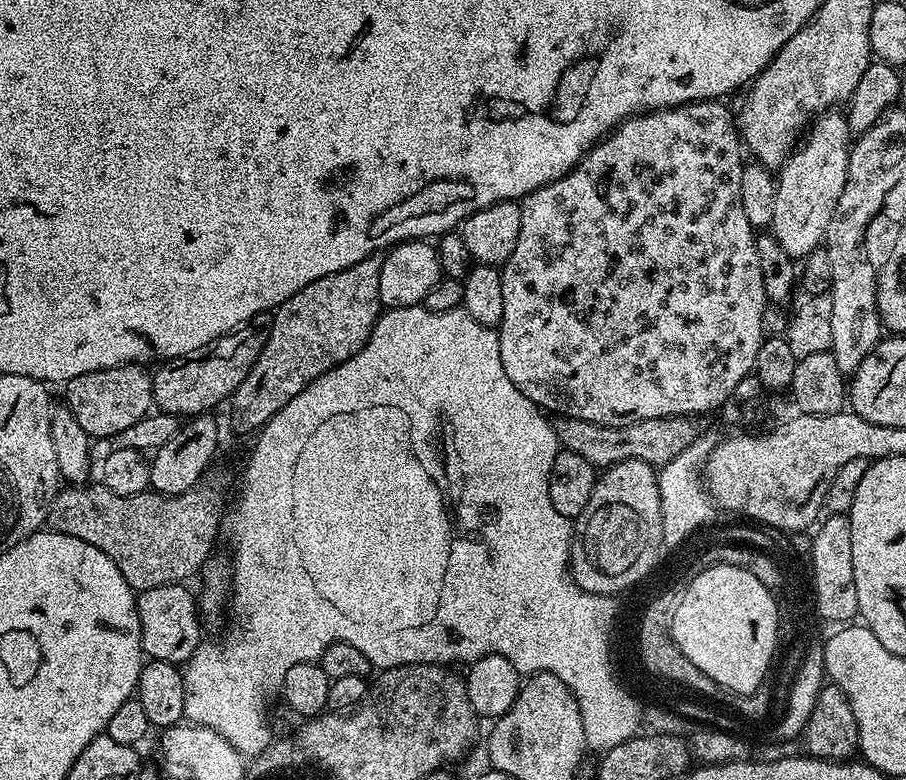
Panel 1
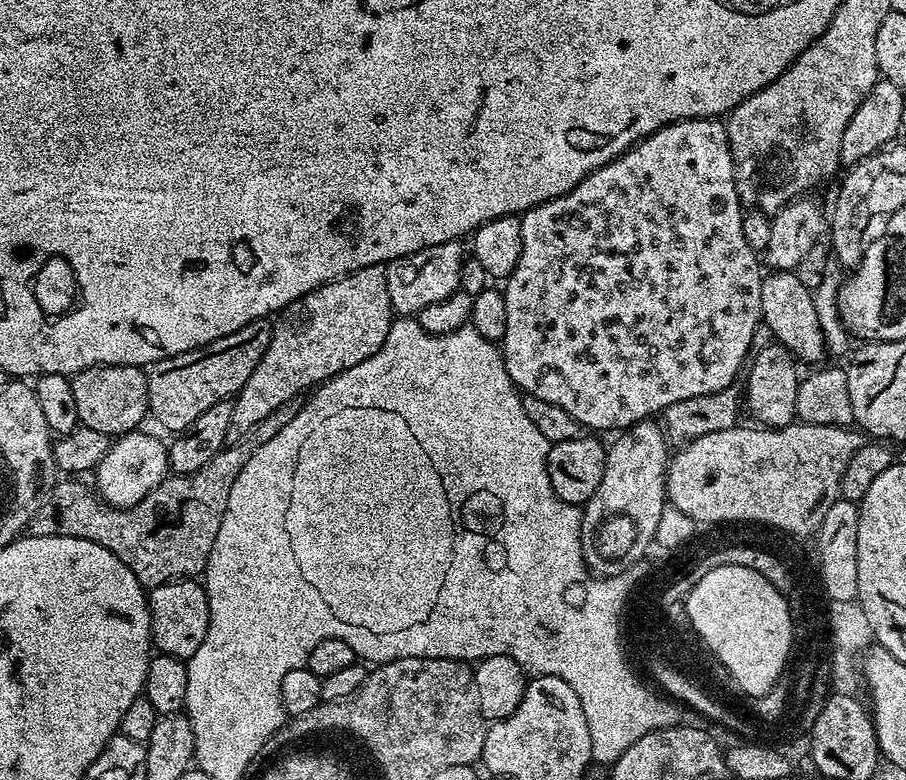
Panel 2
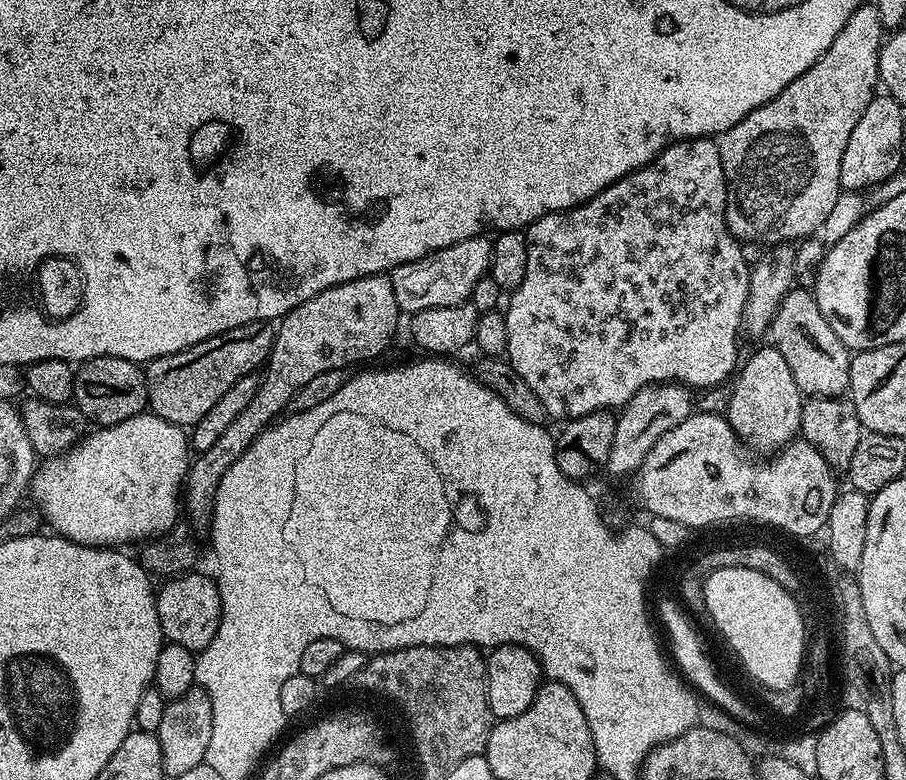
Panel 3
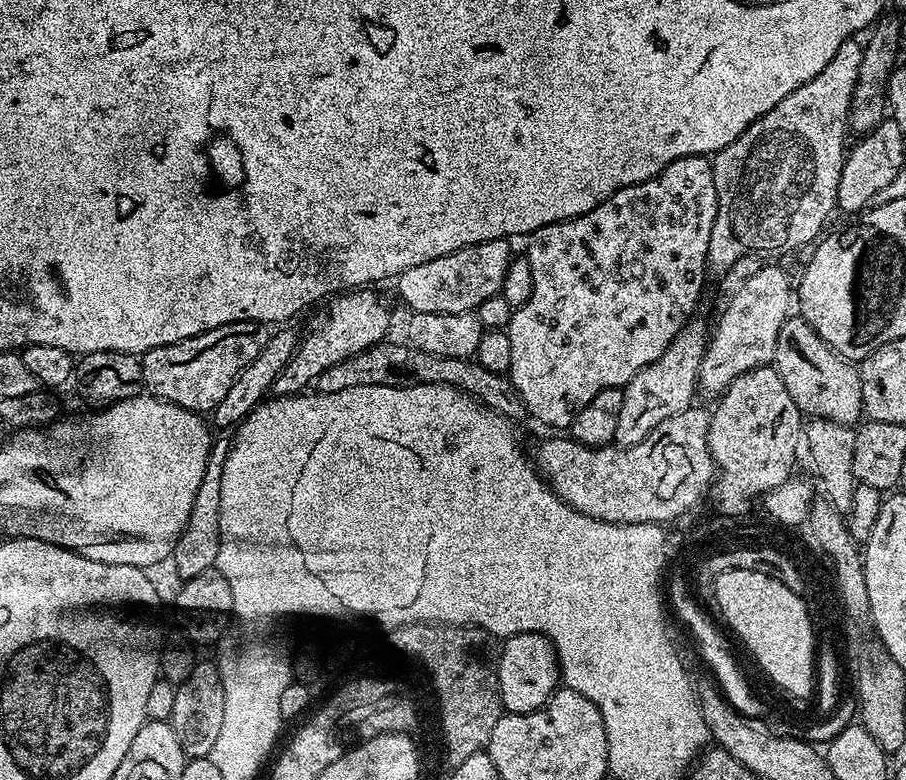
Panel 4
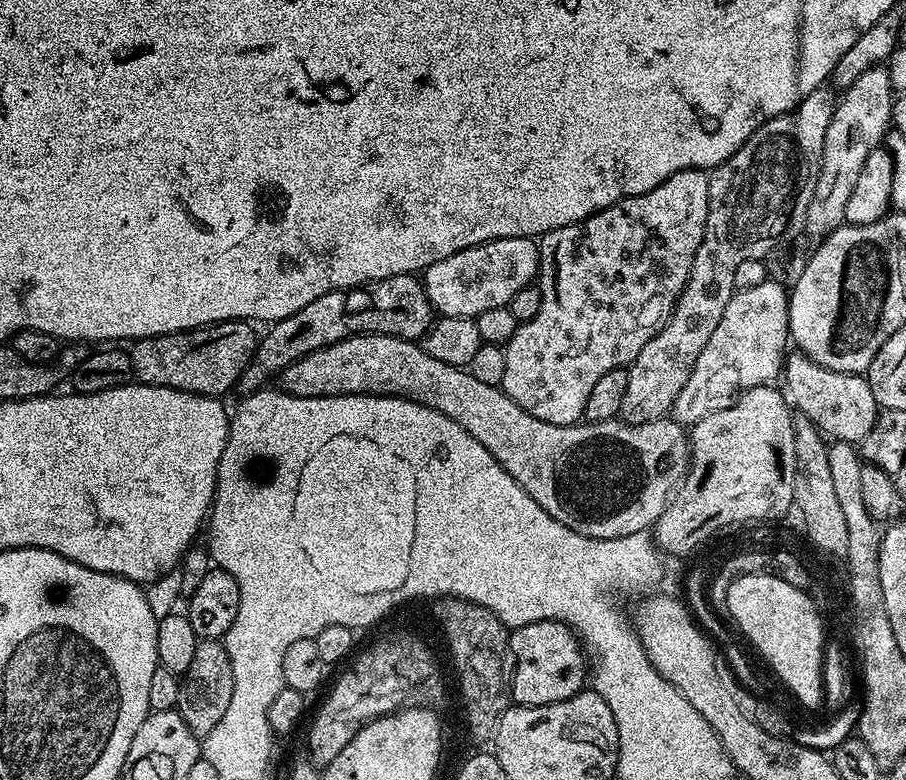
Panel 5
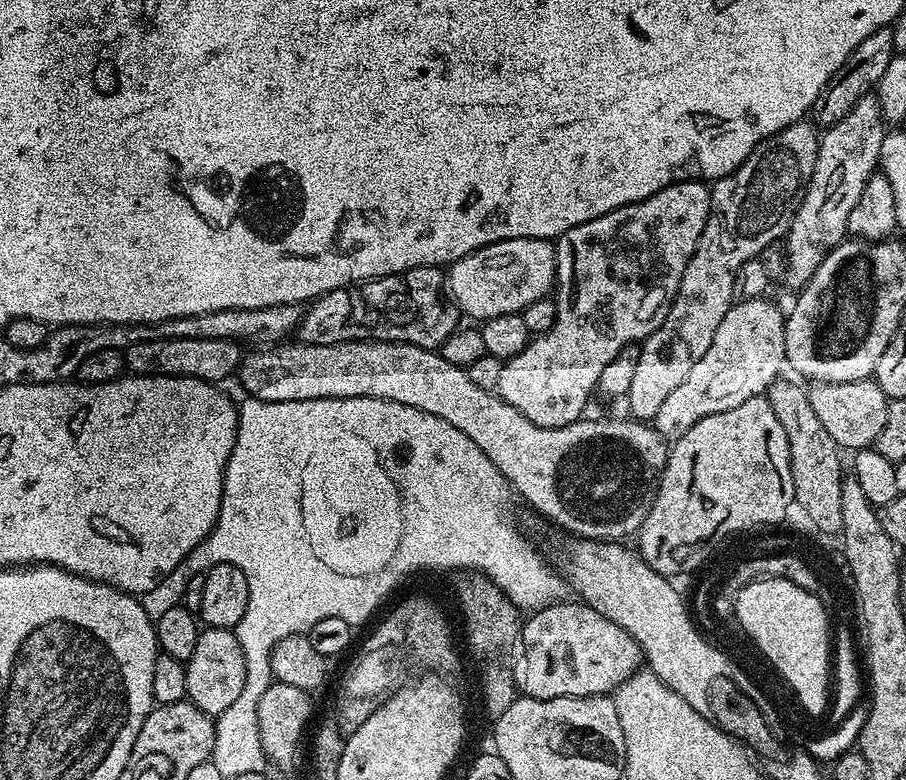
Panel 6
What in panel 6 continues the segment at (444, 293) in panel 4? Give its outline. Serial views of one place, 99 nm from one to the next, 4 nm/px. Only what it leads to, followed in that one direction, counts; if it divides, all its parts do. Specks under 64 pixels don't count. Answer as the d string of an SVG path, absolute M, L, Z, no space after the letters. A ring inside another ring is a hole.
M514 238L488 244L454 261L446 272L446 292L451 303L477 322L502 314L523 314L530 302L545 299L555 287L556 245L551 240Z

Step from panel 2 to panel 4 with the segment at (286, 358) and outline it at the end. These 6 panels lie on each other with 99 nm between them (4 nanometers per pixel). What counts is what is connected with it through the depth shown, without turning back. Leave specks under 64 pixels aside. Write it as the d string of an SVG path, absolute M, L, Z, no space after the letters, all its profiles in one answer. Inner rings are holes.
M365 286L347 294L333 295L327 303L311 313L313 316L308 324L308 333L305 336L303 333L296 345L296 353L272 383L275 395L294 396L303 393L307 389L304 387L315 382L323 371L374 347L389 335L387 332L392 324L392 316L388 313L388 304L378 293L372 291L376 290ZM213 439L210 458L206 462L206 470L202 474L202 482L195 494L193 509L190 518L175 544L175 550L170 560L174 562L176 574L181 581L197 577L198 574L211 571L218 556L221 545L221 494L222 494L222 466L226 466L226 454L230 444L227 439Z

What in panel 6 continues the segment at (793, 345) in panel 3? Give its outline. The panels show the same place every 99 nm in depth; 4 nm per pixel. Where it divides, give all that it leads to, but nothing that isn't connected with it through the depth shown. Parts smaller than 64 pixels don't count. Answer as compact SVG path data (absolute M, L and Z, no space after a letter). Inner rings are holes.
M875 379L855 380L841 384L813 383L807 389L811 409L818 414L823 428L834 438L840 450L855 450L873 447L882 434L882 426L888 421L888 395L878 386Z

